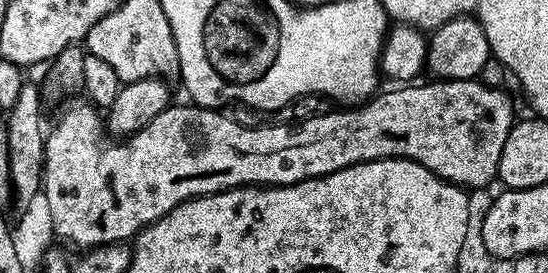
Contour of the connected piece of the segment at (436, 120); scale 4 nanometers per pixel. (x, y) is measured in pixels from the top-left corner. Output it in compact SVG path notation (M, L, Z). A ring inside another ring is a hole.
M483 80L430 81L425 83L424 86L403 84L398 88L391 88L395 90L385 91L386 89L384 89L354 108L331 108L335 110L329 111L328 114L315 114L312 118L307 118L304 122L297 123L296 126L290 126L287 122L281 123L280 126L242 126L241 123L234 122L231 118L226 118L223 112L215 108L194 104L186 104L187 106L171 104L168 105L166 110L162 110L160 114L153 116L153 120L149 120L149 124L145 124L145 128L141 128L126 140L112 140L109 137L100 111L90 101L64 101L61 106L63 111L60 112L59 119L55 122L55 127L52 130L50 127L46 131L43 144L43 181L41 190L48 197L50 211L53 212L55 238L59 240L64 238L64 243L70 244L75 248L94 248L111 243L126 242L134 239L135 235L145 227L152 226L154 222L161 220L161 216L173 212L173 208L177 208L182 202L188 202L206 194L216 194L222 190L233 190L236 186L292 186L310 178L320 178L326 174L332 174L341 168L355 166L358 162L376 162L382 158L404 158L410 162L416 162L425 168L429 168L443 181L452 182L455 186L462 186L471 192L481 189L482 186L489 185L491 181L494 183L499 173L501 148L505 148L505 140L509 140L509 132L517 121L517 113L515 114L514 108L511 107L510 96L503 90L494 90L493 87L486 86Z

